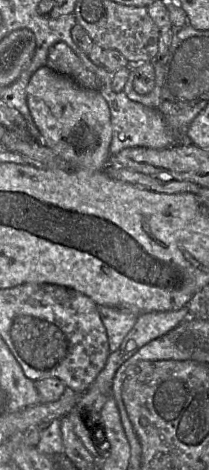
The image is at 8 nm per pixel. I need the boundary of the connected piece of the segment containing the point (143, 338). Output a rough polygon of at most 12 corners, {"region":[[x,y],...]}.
{"region":[[186,305],[137,317],[119,349],[137,351],[189,317]]}

